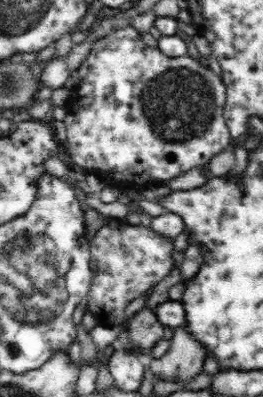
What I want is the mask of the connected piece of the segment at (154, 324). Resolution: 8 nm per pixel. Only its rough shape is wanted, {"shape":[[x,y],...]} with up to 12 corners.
{"shape":[[143,307],[129,319],[122,344],[152,349],[164,339],[157,310]]}

